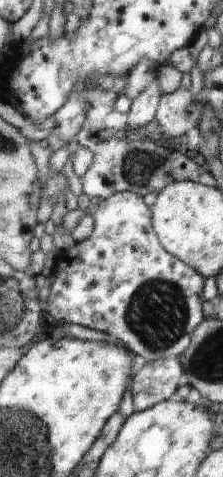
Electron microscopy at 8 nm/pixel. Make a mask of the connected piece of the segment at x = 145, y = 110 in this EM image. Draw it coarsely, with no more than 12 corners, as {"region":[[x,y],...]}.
{"region":[[153,80],[135,99],[127,113],[133,131],[155,118],[161,98]]}

